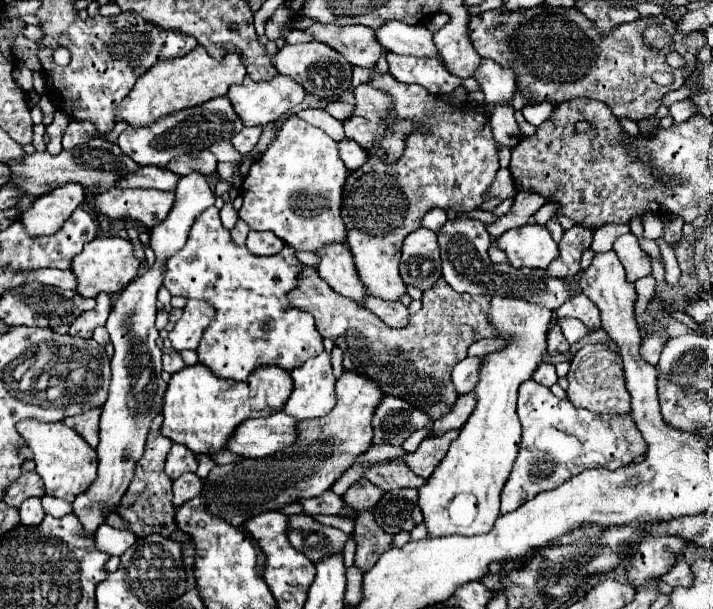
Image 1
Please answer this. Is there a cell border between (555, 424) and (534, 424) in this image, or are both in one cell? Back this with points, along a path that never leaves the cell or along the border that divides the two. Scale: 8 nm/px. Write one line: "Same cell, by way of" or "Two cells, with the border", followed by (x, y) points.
Same cell, by way of (547, 419)

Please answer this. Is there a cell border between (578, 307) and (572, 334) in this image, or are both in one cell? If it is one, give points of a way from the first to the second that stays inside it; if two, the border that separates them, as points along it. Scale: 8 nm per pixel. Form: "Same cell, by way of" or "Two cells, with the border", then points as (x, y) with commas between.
Two cells, with the border (557, 319), (562, 319), (565, 317), (574, 317), (578, 318), (578, 320), (581, 320), (583, 323), (586, 323), (589, 327), (596, 328)

